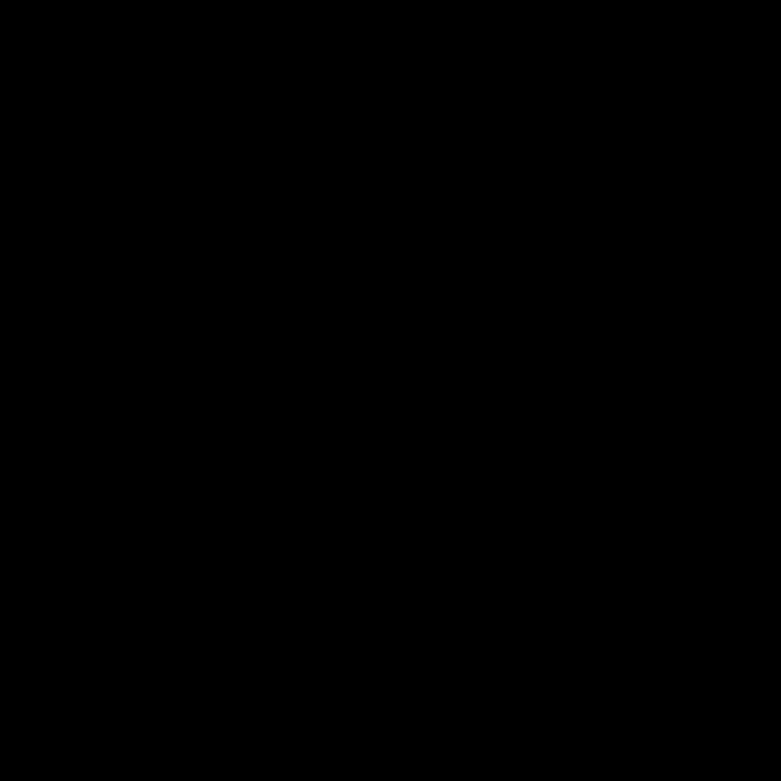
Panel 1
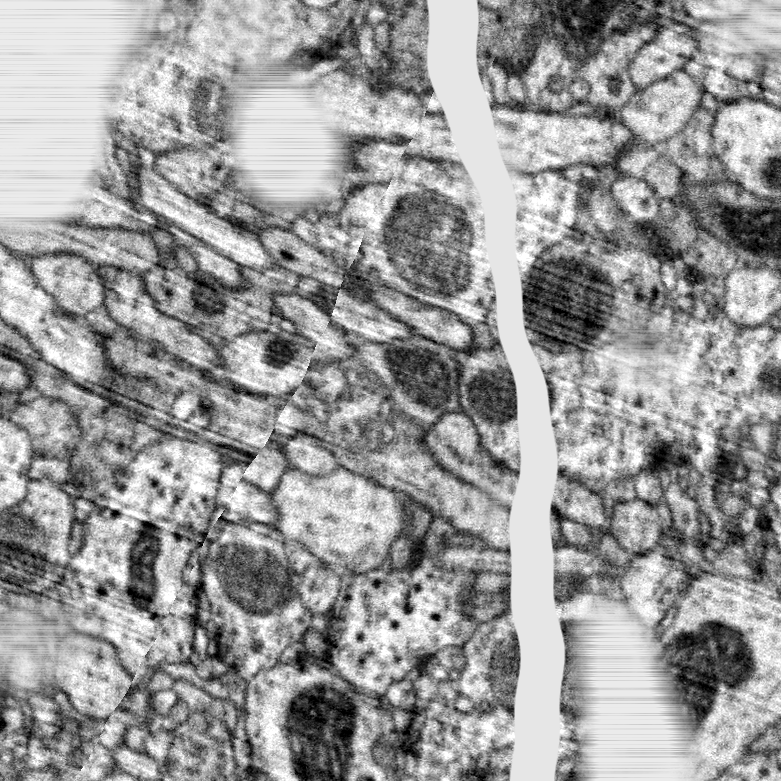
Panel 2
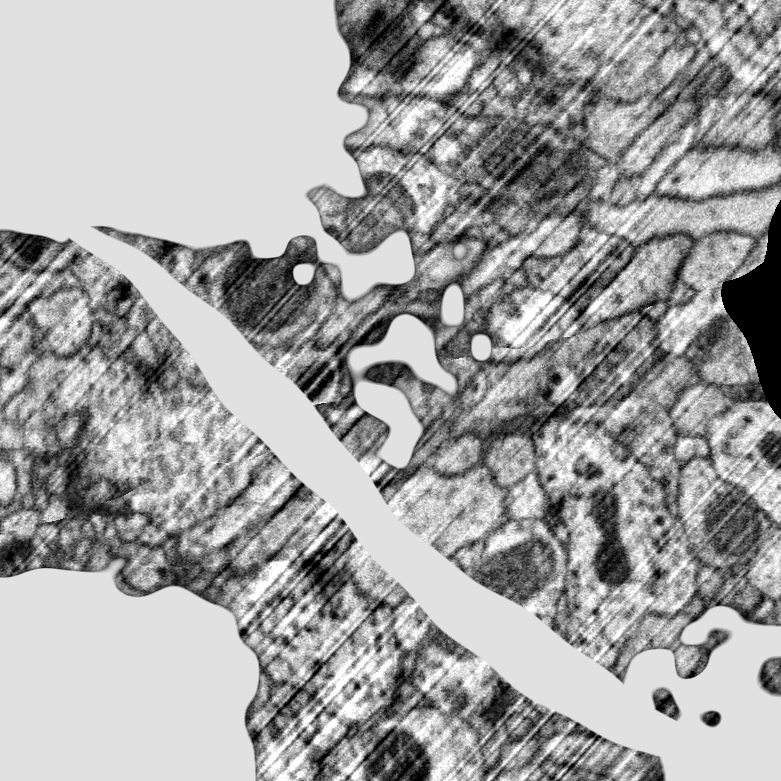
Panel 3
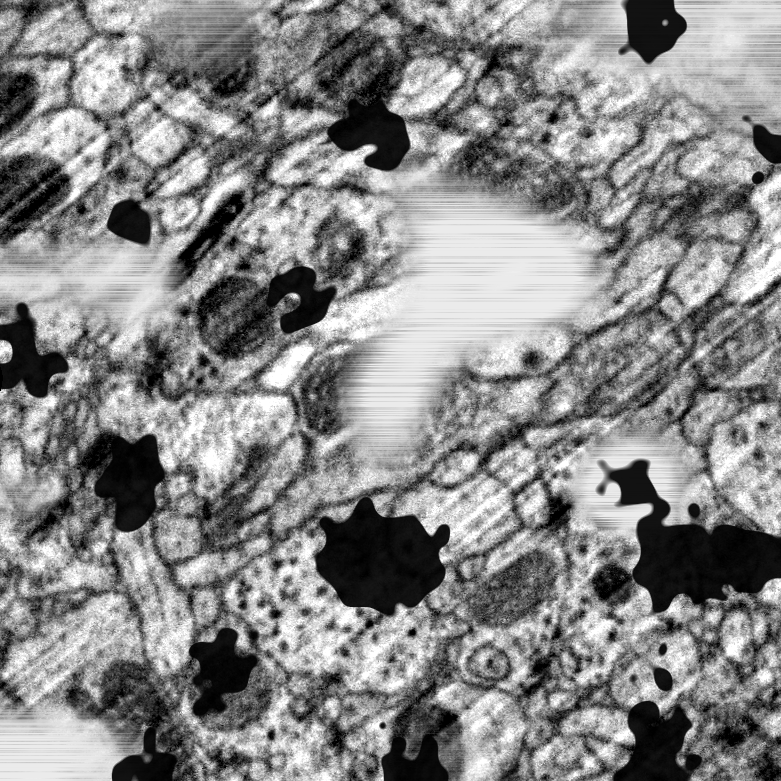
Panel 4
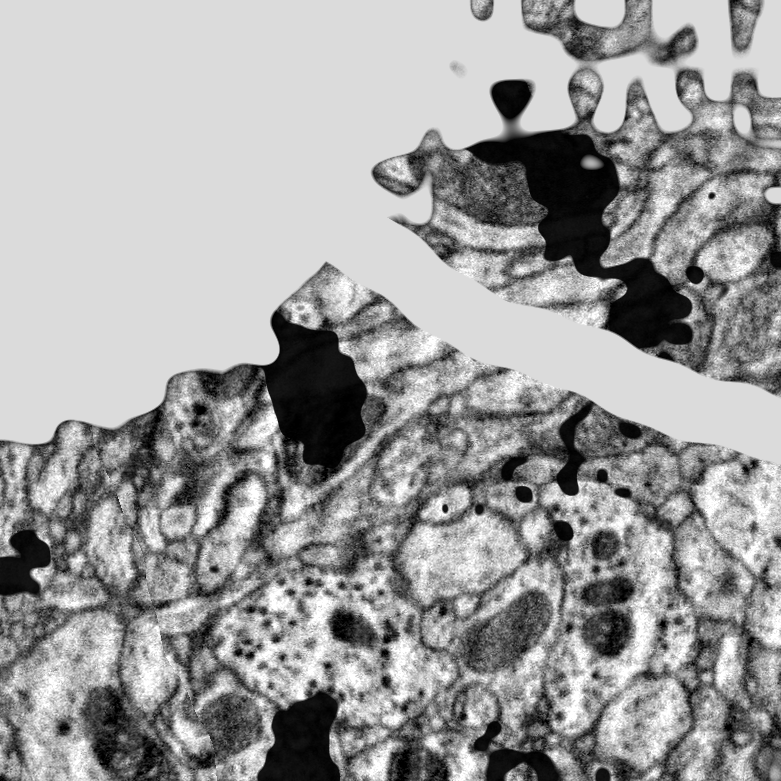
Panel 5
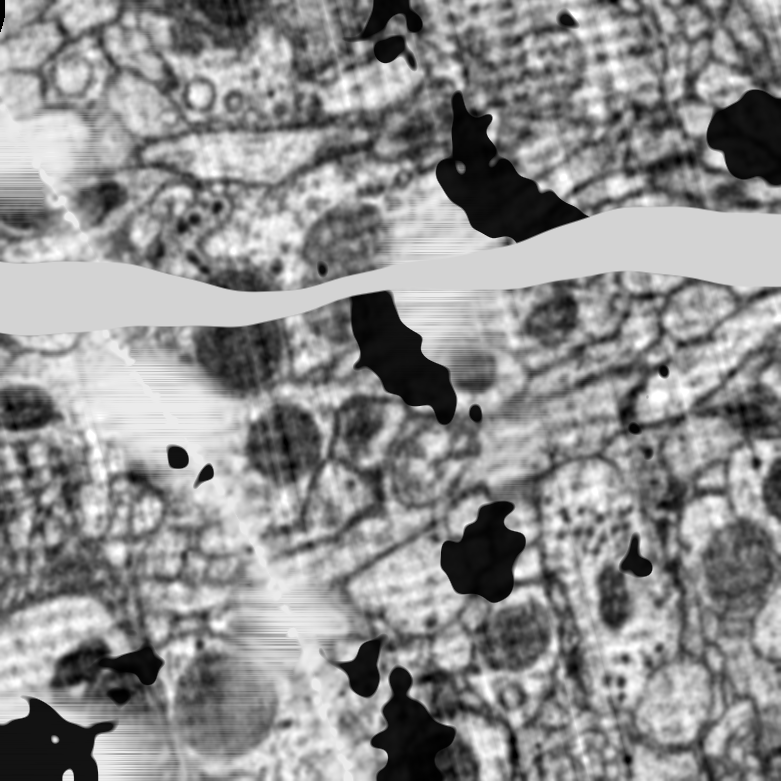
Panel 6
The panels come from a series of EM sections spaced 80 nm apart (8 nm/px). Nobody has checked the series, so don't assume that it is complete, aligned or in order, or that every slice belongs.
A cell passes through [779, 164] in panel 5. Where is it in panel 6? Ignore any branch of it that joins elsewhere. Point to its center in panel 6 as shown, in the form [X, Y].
[701, 121]

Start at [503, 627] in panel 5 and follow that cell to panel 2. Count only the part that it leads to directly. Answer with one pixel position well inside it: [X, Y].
[255, 605]

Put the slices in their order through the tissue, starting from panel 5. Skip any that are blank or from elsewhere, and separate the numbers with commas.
5, 4, 3, 2, 6

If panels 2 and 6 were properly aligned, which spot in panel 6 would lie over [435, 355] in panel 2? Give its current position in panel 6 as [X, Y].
[345, 402]

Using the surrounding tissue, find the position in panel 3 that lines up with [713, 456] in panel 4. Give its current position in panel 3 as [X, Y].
[709, 448]

